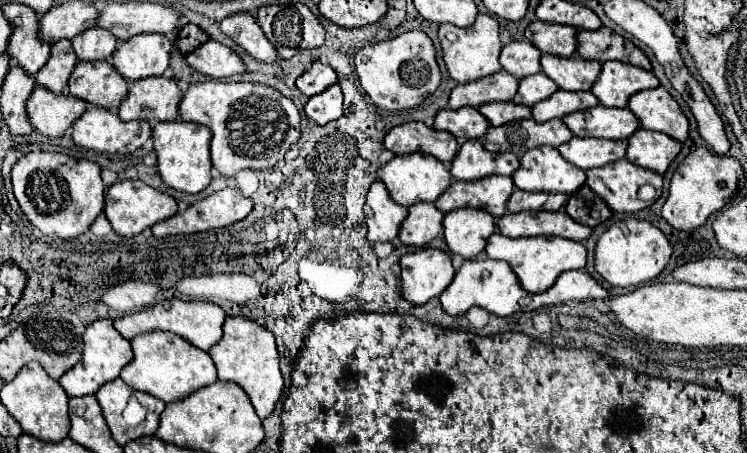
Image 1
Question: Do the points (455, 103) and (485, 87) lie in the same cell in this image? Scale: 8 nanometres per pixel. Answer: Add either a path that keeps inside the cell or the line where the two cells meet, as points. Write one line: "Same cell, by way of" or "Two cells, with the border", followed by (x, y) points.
Same cell, by way of (457, 98)

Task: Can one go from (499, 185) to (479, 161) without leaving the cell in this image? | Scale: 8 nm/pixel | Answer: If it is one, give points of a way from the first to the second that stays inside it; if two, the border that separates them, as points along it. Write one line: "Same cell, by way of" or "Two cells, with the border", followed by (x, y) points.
Two cells, with the border (454, 180), (469, 182), (474, 180), (480, 180), (480, 178), (487, 178), (488, 176), (493, 175), (512, 177)

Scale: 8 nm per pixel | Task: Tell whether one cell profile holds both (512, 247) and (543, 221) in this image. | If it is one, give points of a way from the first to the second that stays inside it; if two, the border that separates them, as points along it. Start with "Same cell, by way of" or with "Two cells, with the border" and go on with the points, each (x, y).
Two cells, with the border (498, 230), (508, 238), (555, 236), (560, 238), (569, 238), (573, 241), (581, 241)

